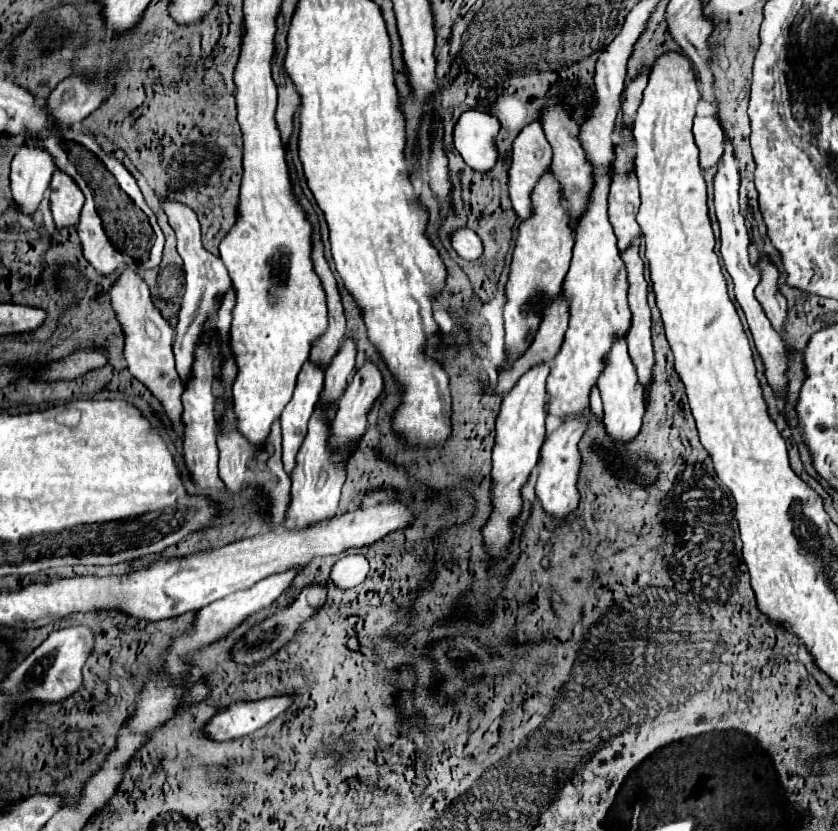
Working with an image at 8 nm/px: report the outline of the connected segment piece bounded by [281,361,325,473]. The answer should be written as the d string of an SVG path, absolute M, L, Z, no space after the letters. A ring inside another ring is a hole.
M307 361L303 365L303 371L297 375L293 399L287 403L287 407L281 413L283 465L287 473L291 473L291 469L295 467L295 455L307 435L307 421L313 413L315 403L319 401L323 379L325 379L325 369L319 363Z

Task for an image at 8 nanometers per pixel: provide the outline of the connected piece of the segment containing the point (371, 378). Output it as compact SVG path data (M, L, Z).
M365 361L345 387L331 427L331 449L345 449L367 431L367 411L383 391L383 375L373 361Z

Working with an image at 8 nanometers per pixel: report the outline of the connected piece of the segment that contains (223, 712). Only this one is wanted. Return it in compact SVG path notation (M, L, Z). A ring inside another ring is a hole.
M275 695L257 701L231 703L219 709L203 725L201 733L213 741L231 741L237 737L245 737L281 715L293 703L293 699L295 695Z

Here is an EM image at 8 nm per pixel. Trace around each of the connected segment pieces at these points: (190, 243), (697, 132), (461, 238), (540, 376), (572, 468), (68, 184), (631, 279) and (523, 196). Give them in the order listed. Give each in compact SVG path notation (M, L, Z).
M161 201L161 207L167 213L169 225L173 227L177 235L177 251L183 259L183 269L185 269L185 279L187 279L185 295L183 295L183 303L179 311L179 323L175 327L175 343L173 343L177 371L179 371L181 381L185 383L191 363L193 363L193 345L195 345L195 339L199 337L199 327L203 325L203 319L207 319L207 315L217 315L219 305L215 301L215 295L217 293L225 295L227 287L231 285L231 279L229 279L227 269L223 267L223 261L217 255L211 255L209 251L203 249L197 215L189 207L183 207L183 203L175 203L175 201Z
M695 117L693 121L693 135L699 147L699 163L701 169L709 169L717 165L723 155L723 131L715 117Z
M457 229L455 233L451 233L451 247L455 249L455 253L459 257L463 257L467 261L475 261L483 255L481 239L471 229Z
M547 363L533 365L521 379L503 395L497 415L497 435L493 447L493 505L495 511L483 529L485 547L491 555L503 555L511 541L513 521L521 513L521 487L529 479L531 469L539 461L539 449L545 439L545 381L549 375Z
M579 415L579 417L565 421L557 431L551 433L551 437L545 441L545 445L541 449L543 467L537 477L535 493L537 493L539 501L543 503L543 509L553 517L565 517L565 515L573 513L579 505L579 493L577 493L575 483L577 483L581 455L577 451L577 443L583 437L583 433L587 431L589 423L591 423L591 417L587 417L587 415Z
M55 171L51 179L51 211L53 211L53 221L57 229L71 227L79 223L79 213L85 203L85 197L77 183L65 173Z
M639 237L633 239L625 251L621 251L621 259L627 267L627 283L629 283L629 291L627 291L627 301L629 301L629 311L631 311L631 327L627 331L629 355L637 367L639 381L647 389L651 383L651 367L653 367L655 359L653 359L653 345L651 345L651 311L647 305L647 281L643 277L643 261L639 257Z
M533 121L515 137L509 163L509 197L521 219L527 219L527 213L531 213L531 187L549 165L551 145L543 137L541 125Z

